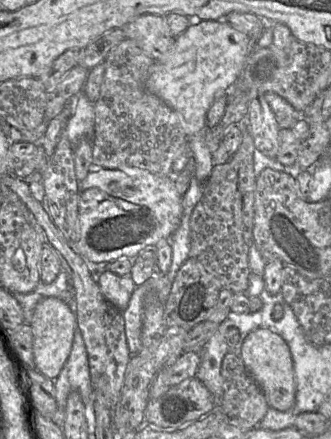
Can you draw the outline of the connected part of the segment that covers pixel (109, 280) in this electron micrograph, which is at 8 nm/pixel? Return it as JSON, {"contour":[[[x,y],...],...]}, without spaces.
{"contour":[[[105,269],[97,275],[96,282],[104,298],[118,310],[124,311],[136,286],[131,277],[120,277]]]}

